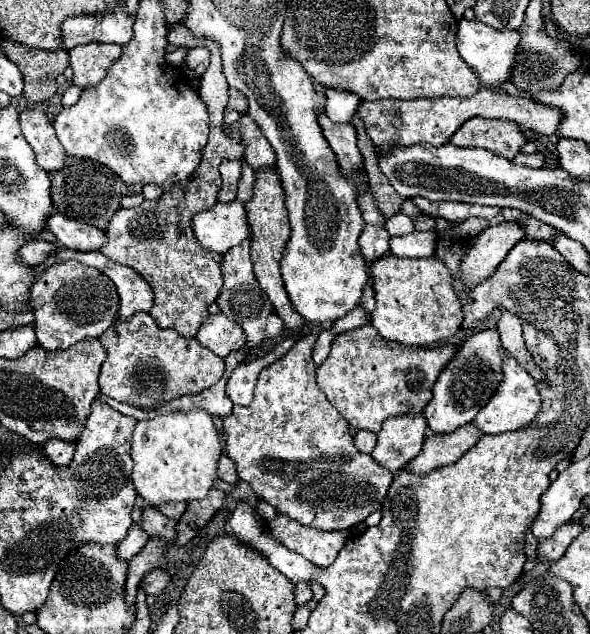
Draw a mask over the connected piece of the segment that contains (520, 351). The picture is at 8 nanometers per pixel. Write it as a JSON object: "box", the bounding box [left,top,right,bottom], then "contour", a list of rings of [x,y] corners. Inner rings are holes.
{"box":[497,312,547,382],"contour":[[[503,312],[501,314],[501,320],[497,324],[497,332],[501,336],[501,344],[505,348],[509,348],[509,352],[513,352],[527,368],[527,372],[537,380],[537,382],[547,382],[547,376],[543,374],[543,370],[533,362],[531,354],[527,352],[525,348],[525,342],[523,342],[523,336],[521,336],[521,322],[517,316],[509,314],[509,312]]]}

